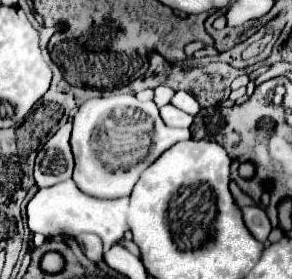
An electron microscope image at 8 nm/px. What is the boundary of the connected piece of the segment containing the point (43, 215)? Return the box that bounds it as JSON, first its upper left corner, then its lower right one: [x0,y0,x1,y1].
[27,179,129,247]

